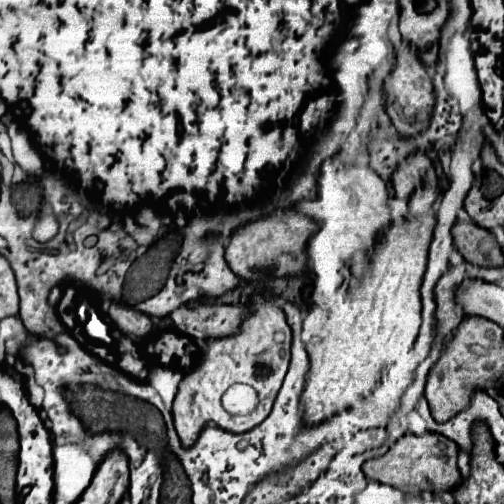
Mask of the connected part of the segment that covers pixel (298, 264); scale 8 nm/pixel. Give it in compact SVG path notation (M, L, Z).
M296 207L278 209L278 211L272 211L270 215L264 215L256 221L250 221L250 223L234 229L224 257L230 265L230 269L238 277L244 277L244 279L250 279L252 269L264 269L264 267L274 267L276 275L288 275L288 273L298 275L306 269L304 245L316 229L318 229L316 221L310 219L308 215L300 213Z

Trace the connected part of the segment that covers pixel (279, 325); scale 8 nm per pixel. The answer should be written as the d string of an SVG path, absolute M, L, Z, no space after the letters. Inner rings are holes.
M256 293L252 295L248 303L248 313L244 321L240 323L238 331L230 337L222 339L208 339L206 349L200 353L200 359L184 373L178 393L172 403L172 415L174 415L174 425L178 431L178 437L182 439L182 445L190 447L202 427L208 425L208 421L214 421L218 427L230 433L244 433L262 423L270 409L272 403L280 391L280 385L284 381L284 375L288 371L290 363L290 345L292 345L292 329L286 321L284 311L276 305L276 295L274 293ZM264 365L270 369L270 375L260 377L256 375L256 367ZM234 383L248 383L258 391L258 407L254 413L244 415L244 417L234 417L228 415L222 405L220 397L222 393L234 385Z

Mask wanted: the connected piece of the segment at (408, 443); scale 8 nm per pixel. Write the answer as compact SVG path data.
M426 431L424 435L406 433L388 449L388 453L384 453L382 457L368 459L362 467L368 479L388 483L400 491L406 491L406 487L410 485L418 491L424 491L424 489L440 491L440 489L452 489L462 479L456 465L456 457L458 457L458 445L446 439L444 435L438 435L432 431Z

